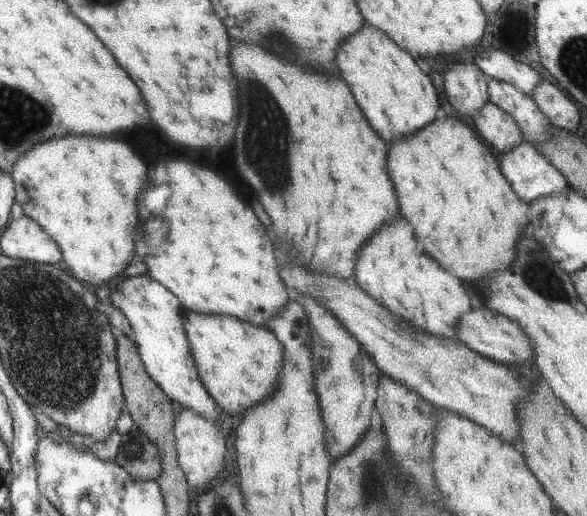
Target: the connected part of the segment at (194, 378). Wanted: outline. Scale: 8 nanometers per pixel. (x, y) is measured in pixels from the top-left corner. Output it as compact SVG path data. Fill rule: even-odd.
M146 273L125 277L109 290L109 298L105 302L112 304L129 322L133 331L131 340L151 381L173 401L175 407L189 408L217 424L219 408L198 378L182 320L186 310L179 299Z

